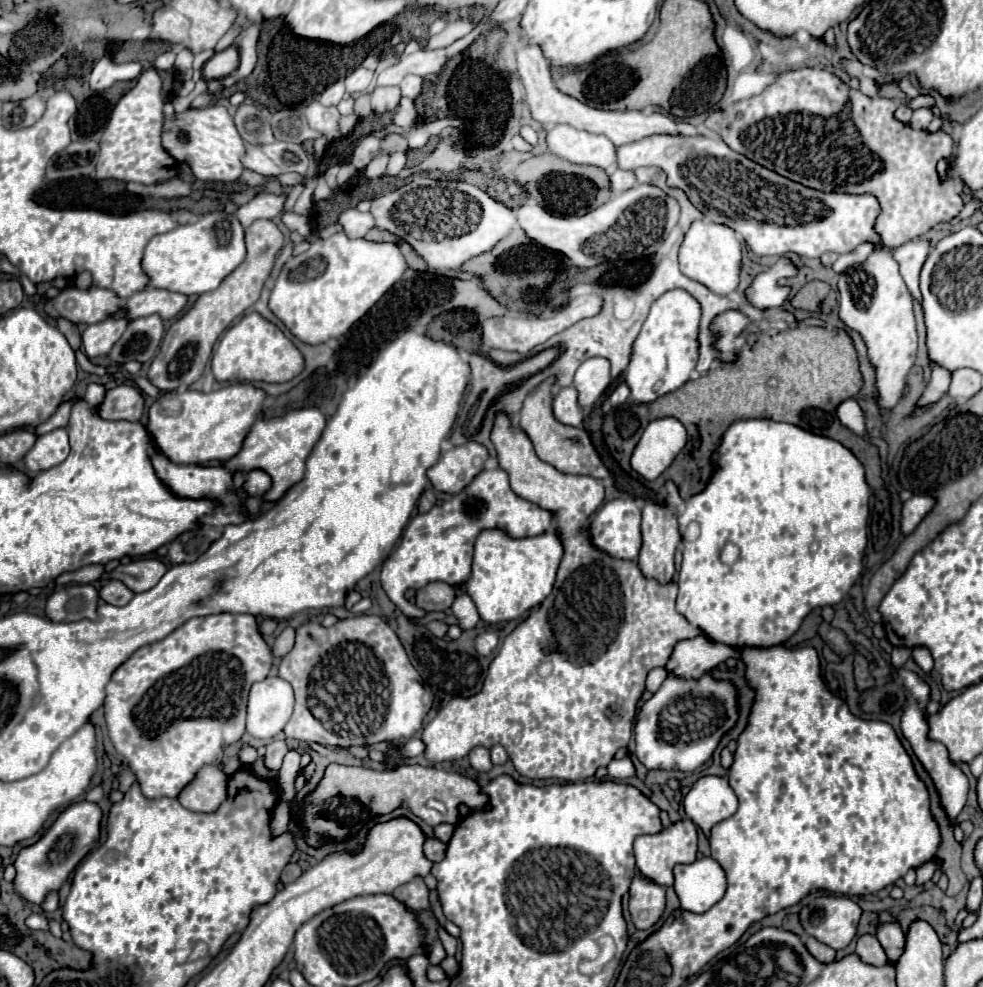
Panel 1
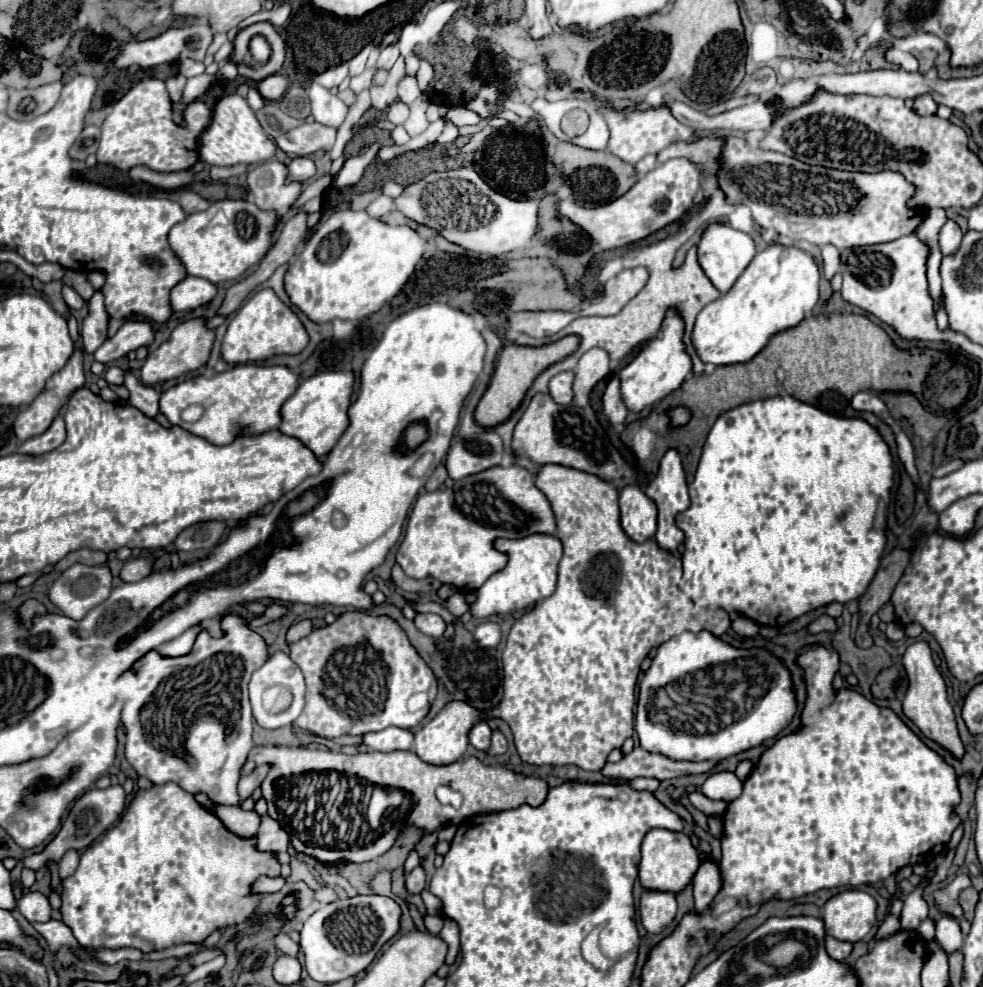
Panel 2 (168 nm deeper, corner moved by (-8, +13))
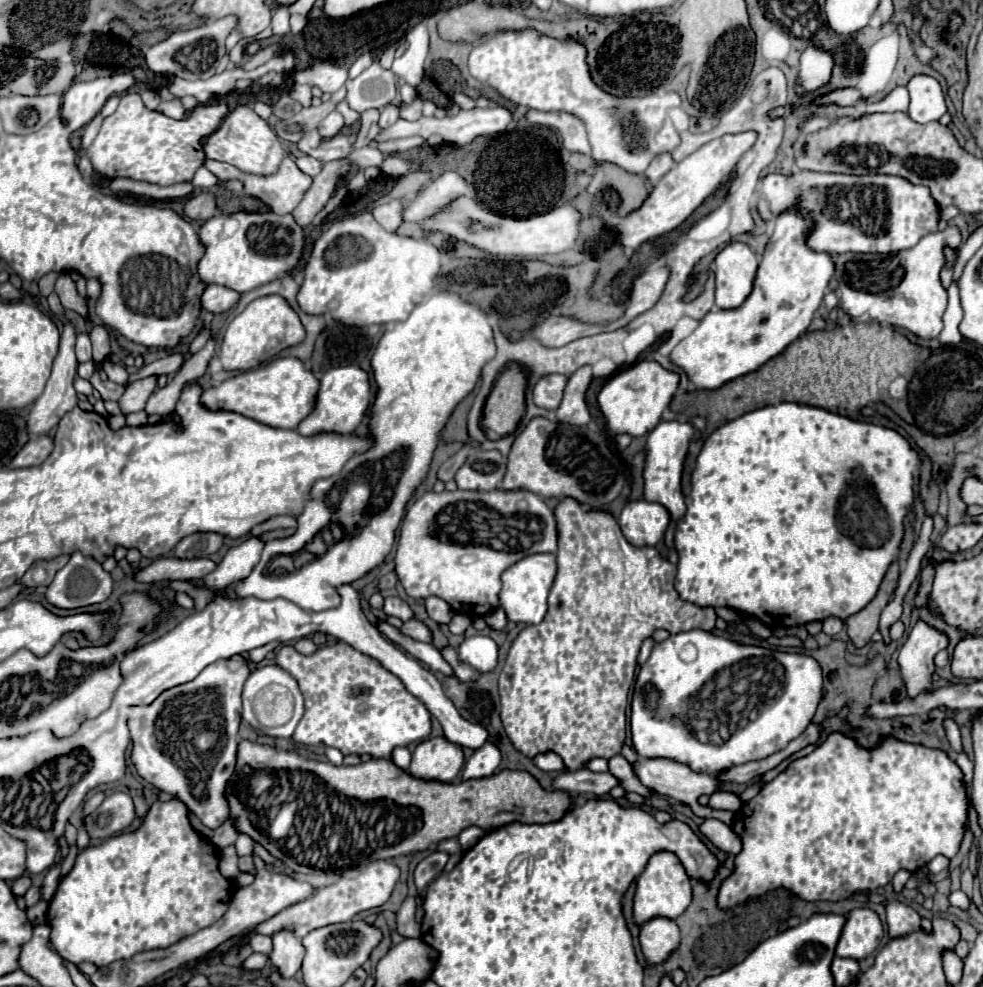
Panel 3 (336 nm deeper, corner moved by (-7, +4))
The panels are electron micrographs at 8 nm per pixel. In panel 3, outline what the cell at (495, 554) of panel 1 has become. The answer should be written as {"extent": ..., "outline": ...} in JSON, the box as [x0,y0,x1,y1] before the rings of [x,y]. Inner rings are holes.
{"extent":[499,553,557,623],"outline":[[[535,553],[511,565],[501,575],[503,589],[499,593],[499,607],[503,607],[507,619],[515,623],[541,623],[541,619],[547,613],[547,593],[553,585],[555,573],[557,573],[557,563],[553,553]]]}

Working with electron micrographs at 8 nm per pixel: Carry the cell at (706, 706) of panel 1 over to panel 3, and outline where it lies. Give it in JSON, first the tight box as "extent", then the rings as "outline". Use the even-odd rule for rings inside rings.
{"extent":[631,631,823,773],"outline":[[[709,631],[677,633],[657,643],[641,667],[631,701],[631,739],[639,757],[665,757],[689,765],[697,773],[719,773],[729,767],[765,759],[797,739],[815,715],[823,673],[813,657],[781,653],[753,645],[737,645]]]}

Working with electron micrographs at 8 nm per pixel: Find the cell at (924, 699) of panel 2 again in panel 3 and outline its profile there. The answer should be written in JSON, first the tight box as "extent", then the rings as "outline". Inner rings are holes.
{"extent":[899,623,947,697],"outline":[[[917,623],[909,633],[907,641],[899,649],[899,667],[907,685],[909,697],[931,689],[931,677],[935,671],[933,657],[937,651],[947,647],[947,637],[925,623]]]}

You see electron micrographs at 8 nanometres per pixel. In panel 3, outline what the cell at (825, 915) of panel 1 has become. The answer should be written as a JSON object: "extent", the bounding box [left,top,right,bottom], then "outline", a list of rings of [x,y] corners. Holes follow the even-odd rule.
{"extent":[835,909,883,961],"outline":[[[853,909],[847,913],[835,955],[857,961],[865,959],[875,951],[881,937],[883,925],[879,915],[871,909]]]}

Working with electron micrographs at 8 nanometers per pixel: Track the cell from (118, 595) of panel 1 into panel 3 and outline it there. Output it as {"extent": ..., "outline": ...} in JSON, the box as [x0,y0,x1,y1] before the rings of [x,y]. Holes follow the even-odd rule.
{"extent":[135,557,217,583],"outline":[[[159,557],[151,565],[139,569],[135,573],[135,581],[139,583],[155,583],[155,581],[197,581],[209,575],[217,565],[211,559],[177,559],[177,557]]]}

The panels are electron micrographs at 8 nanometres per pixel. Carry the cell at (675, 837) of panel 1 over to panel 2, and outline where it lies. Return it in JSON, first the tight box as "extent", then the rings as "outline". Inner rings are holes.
{"extent":[640,830,700,892],"outline":[[[650,830],[642,842],[642,862],[640,862],[640,882],[644,890],[656,892],[682,892],[698,872],[700,860],[698,852],[692,846],[690,838],[684,832],[670,832],[670,830]]]}

